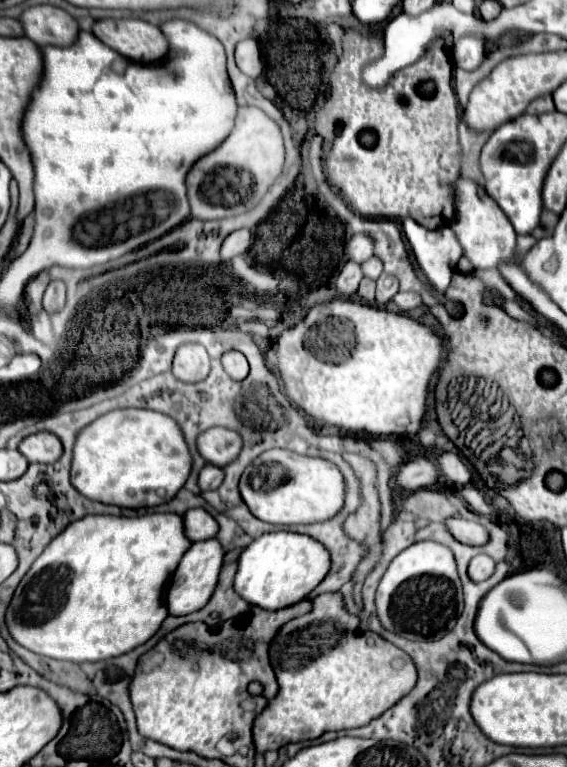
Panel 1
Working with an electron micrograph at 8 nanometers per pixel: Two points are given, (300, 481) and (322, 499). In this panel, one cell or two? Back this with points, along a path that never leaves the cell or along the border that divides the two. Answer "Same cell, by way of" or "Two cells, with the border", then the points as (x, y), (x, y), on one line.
Same cell, by way of (309, 492)

